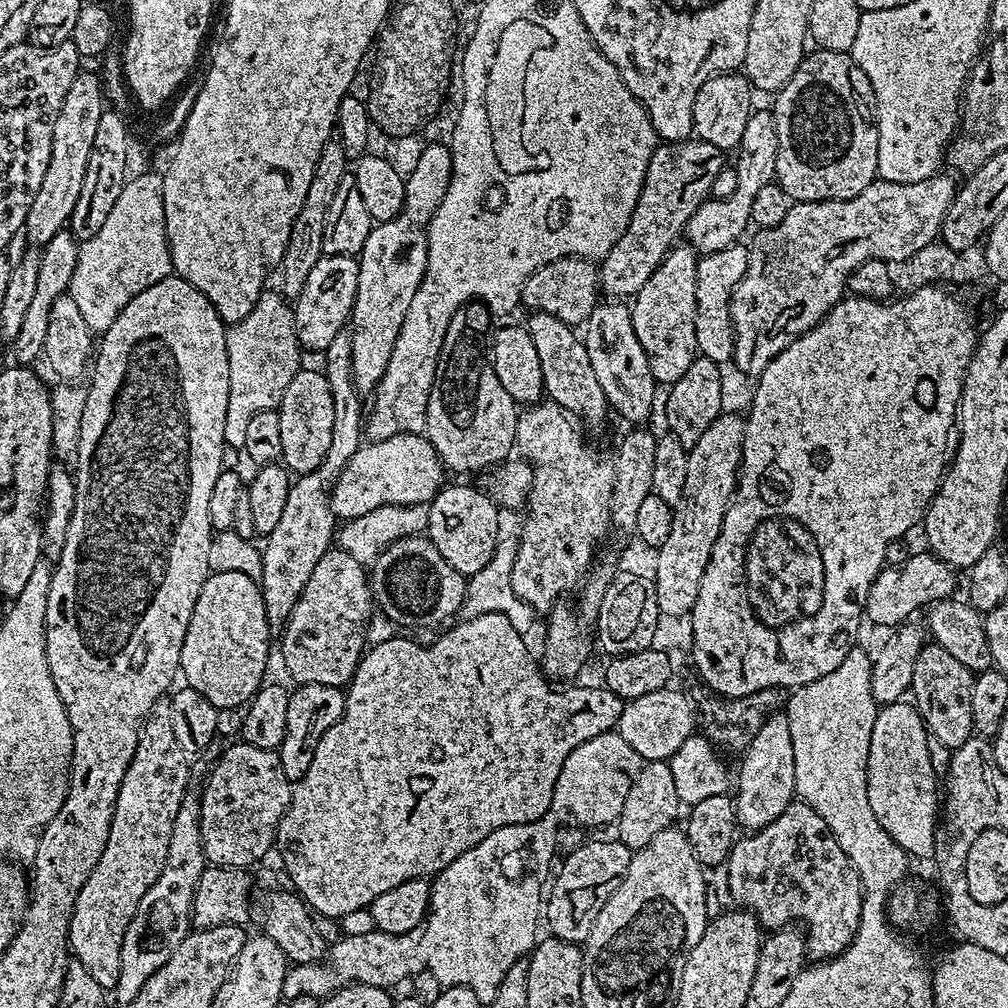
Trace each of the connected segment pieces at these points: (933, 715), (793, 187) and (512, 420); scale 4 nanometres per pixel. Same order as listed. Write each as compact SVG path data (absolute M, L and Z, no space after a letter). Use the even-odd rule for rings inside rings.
M935 642L925 643L924 649L914 662L911 699L924 720L929 736L938 738L938 742L943 742L946 747L953 750L962 746L962 742L966 742L974 734L970 714L970 690L973 679L974 674L970 669L962 666L958 658L953 658Z
M823 50L809 51L805 55L804 61L798 66L798 70L794 70L790 82L786 82L780 87L780 91L775 93L773 100L776 101L770 105L770 111L774 118L774 130L778 134L778 162L776 163L775 183L780 184L782 190L786 190L786 194L790 194L793 202L803 202L805 200L853 200L858 194L862 194L862 190L866 190L866 186L870 186L873 180L877 179L878 126L876 125L876 99L874 98L874 90L870 86L870 78L866 78L862 66L858 66L858 62L854 62L851 54Z
M469 302L455 312L444 329L442 346L436 359L434 382L428 391L424 414L426 435L443 467L448 470L453 468L456 472L476 472L490 464L496 466L507 461L516 442L517 402L510 398L510 394L506 394L506 390L502 390L502 382L498 382L494 374L491 359L486 355L485 349L484 352L480 349L486 344L488 319L488 309L479 302Z

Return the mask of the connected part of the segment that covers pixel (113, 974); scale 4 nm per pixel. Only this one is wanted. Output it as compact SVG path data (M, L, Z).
M168 698L156 700L148 712L148 717L140 725L140 737L118 790L110 822L110 834L106 838L102 858L98 858L98 866L90 870L90 878L86 878L82 890L78 890L78 898L74 902L74 910L68 920L68 946L75 963L81 964L86 974L90 974L90 978L94 978L94 982L98 982L98 986L102 986L105 990L116 987L120 969L120 947L126 934L126 926L138 902L142 902L142 894L146 894L146 890L154 886L158 874L162 874L162 866L166 862L166 846L170 846L170 830L174 826L178 806L189 791L188 764L184 761L186 753L174 738L170 708L171 702Z

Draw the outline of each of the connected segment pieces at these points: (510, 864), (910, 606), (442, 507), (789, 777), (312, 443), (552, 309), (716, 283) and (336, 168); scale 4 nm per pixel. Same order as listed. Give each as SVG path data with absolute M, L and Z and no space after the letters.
M614 730L580 743L564 760L544 815L530 823L507 824L486 834L486 838L482 838L478 846L466 850L461 856L454 858L450 866L436 873L430 884L428 912L425 913L424 920L414 926L414 930L401 936L375 930L353 936L341 935L340 940L333 944L331 941L323 960L314 964L292 964L289 967L282 982L283 999L290 1001L299 996L312 996L321 1001L349 984L365 984L392 990L395 989L395 984L402 983L407 976L425 968L440 983L438 985L468 987L484 1006L488 1005L498 992L502 978L506 978L510 966L527 957L538 943L536 919L539 921L542 916L540 879L548 867L553 867L552 855L556 852L560 826L613 825L622 812L630 783L643 763L637 751Z
M924 550L909 555L908 560L900 568L882 568L868 591L865 617L869 617L876 624L890 626L889 628L905 623L919 606L925 607L931 602L949 599L952 596L948 591L948 574L952 570L940 559L936 564L928 564L928 560L924 560Z
M452 484L441 487L436 496L428 501L426 507L428 510L428 526L426 535L446 558L446 562L458 574L466 578L476 578L476 576L485 571L488 565L492 563L492 555L498 547L496 535L500 532L500 516L497 503L489 496L487 492L479 492L476 488L471 488L468 484Z
M787 715L766 718L766 723L754 742L739 757L740 777L734 780L736 822L741 829L759 830L774 822L796 796L794 782L794 742L790 742L790 722Z
M301 370L290 378L290 386L286 386L278 405L278 427L282 434L280 460L283 467L292 474L314 471L322 458L326 458L334 434L334 398L323 371Z
M563 256L554 262L546 262L524 279L520 298L525 309L554 314L554 318L573 326L583 325L598 303L597 265L583 256Z
M737 242L718 250L701 255L696 261L697 278L694 286L696 299L696 350L699 355L710 358L718 365L724 366L732 359L734 338L732 336L732 319L730 318L730 298L732 292L742 282L748 265L748 250L743 243Z
M325 151L322 158L316 163L310 190L306 190L306 202L302 202L302 206L294 218L294 226L290 230L290 238L286 242L284 256L278 265L278 273L280 272L281 278L284 279L282 292L288 298L295 298L300 293L310 270L314 270L314 262L318 262L322 255L320 243L322 242L322 226L326 218L326 210L334 198L334 190L338 190L338 182L346 174L345 157L333 152Z

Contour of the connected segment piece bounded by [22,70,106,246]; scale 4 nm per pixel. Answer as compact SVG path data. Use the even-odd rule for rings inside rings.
M77 71L76 77L70 82L70 90L60 103L60 109L56 112L56 119L52 122L52 156L48 159L48 165L44 171L44 177L40 179L34 195L28 205L28 216L24 219L23 231L28 231L28 240L32 246L43 246L54 233L61 231L69 223L74 202L78 198L78 190L82 186L84 167L88 151L94 138L94 130L98 127L98 118L106 111L106 104L100 97L100 80L92 72Z

